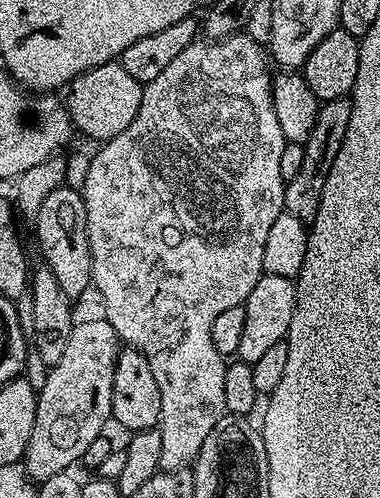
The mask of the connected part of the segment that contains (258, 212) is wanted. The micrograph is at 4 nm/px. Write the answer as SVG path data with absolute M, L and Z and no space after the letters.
M245 32L230 34L227 38L218 40L191 42L185 52L180 52L158 74L157 80L144 85L141 108L137 108L133 124L129 124L129 128L125 128L121 136L113 136L96 149L99 151L92 156L91 163L87 166L87 175L83 178L83 186L81 185L89 232L91 281L94 289L99 289L99 298L103 301L102 313L107 322L113 324L120 343L141 352L141 356L149 360L149 368L153 368L157 388L161 388L161 416L157 427L161 432L160 471L188 469L199 457L201 444L205 444L205 436L209 436L209 432L213 432L215 425L227 414L225 372L228 363L225 361L225 355L217 352L213 344L213 320L217 320L217 316L221 316L221 312L228 308L242 306L247 301L249 292L253 292L257 280L263 277L261 256L265 252L265 240L269 237L273 220L277 220L277 216L284 213L285 183L281 176L281 152L285 152L288 141L281 132L281 124L277 124L277 112L273 112L272 77L268 51Z

